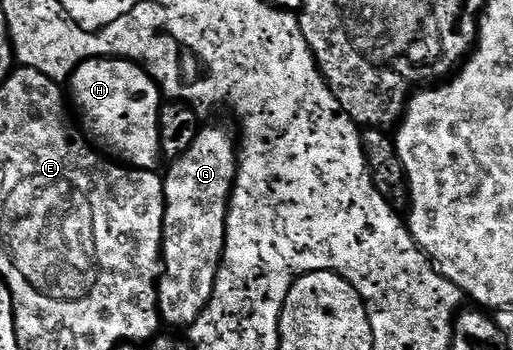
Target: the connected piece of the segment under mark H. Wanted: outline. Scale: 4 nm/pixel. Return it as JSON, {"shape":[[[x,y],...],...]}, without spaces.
{"shape":[[[118,58],[86,60],[71,76],[69,87],[69,100],[82,131],[104,153],[132,168],[160,167],[159,160],[164,159],[159,133],[161,93],[143,65]]]}

